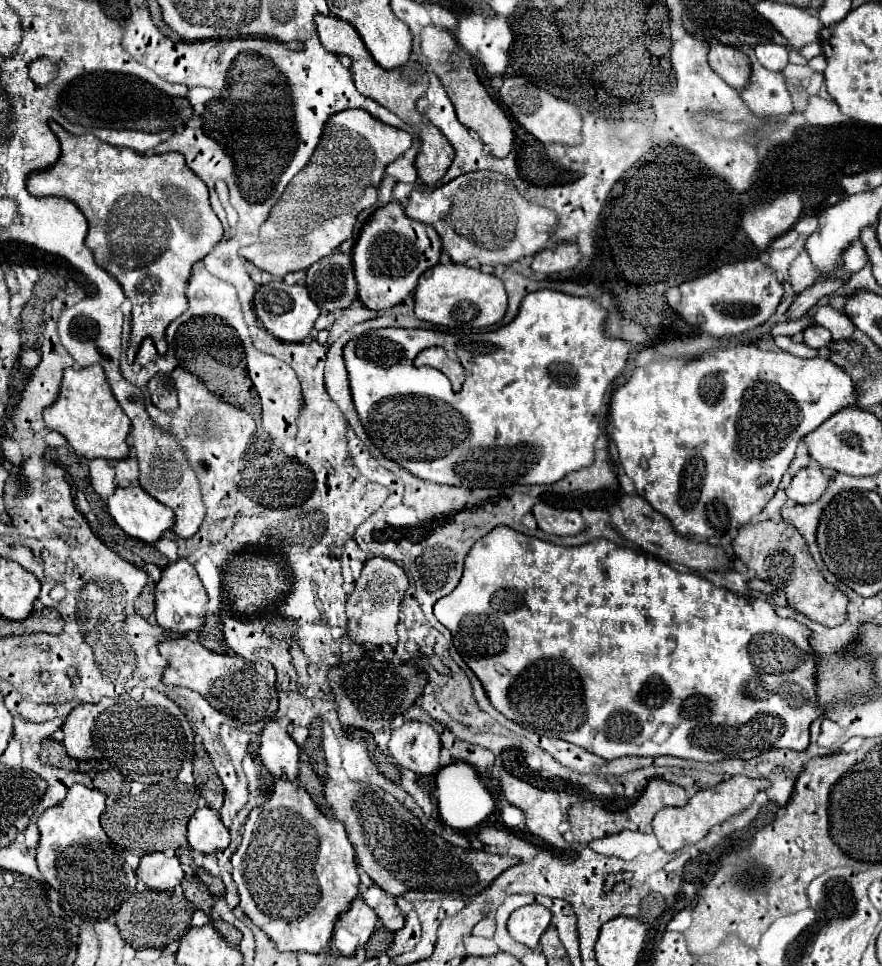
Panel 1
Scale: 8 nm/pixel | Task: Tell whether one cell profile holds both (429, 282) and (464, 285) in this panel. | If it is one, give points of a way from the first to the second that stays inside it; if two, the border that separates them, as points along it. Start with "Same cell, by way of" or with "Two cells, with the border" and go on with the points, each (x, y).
Same cell, by way of (448, 282)

